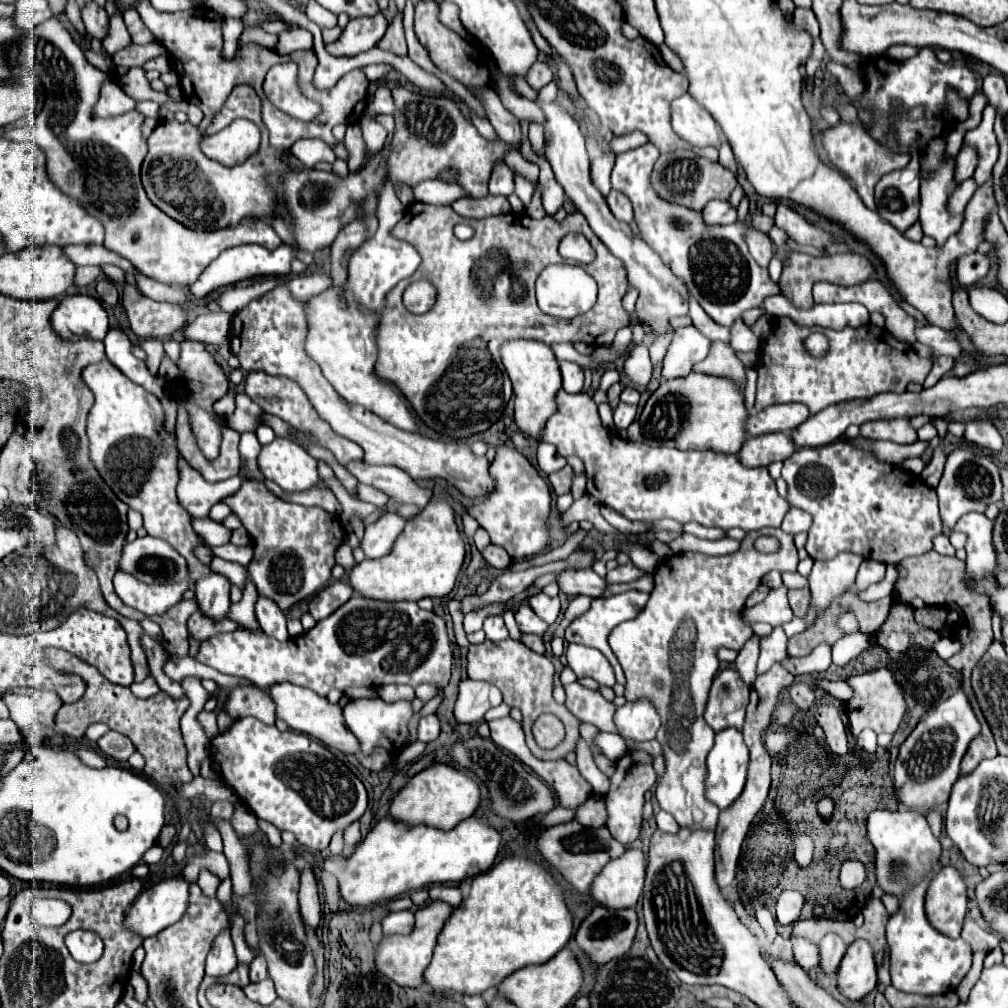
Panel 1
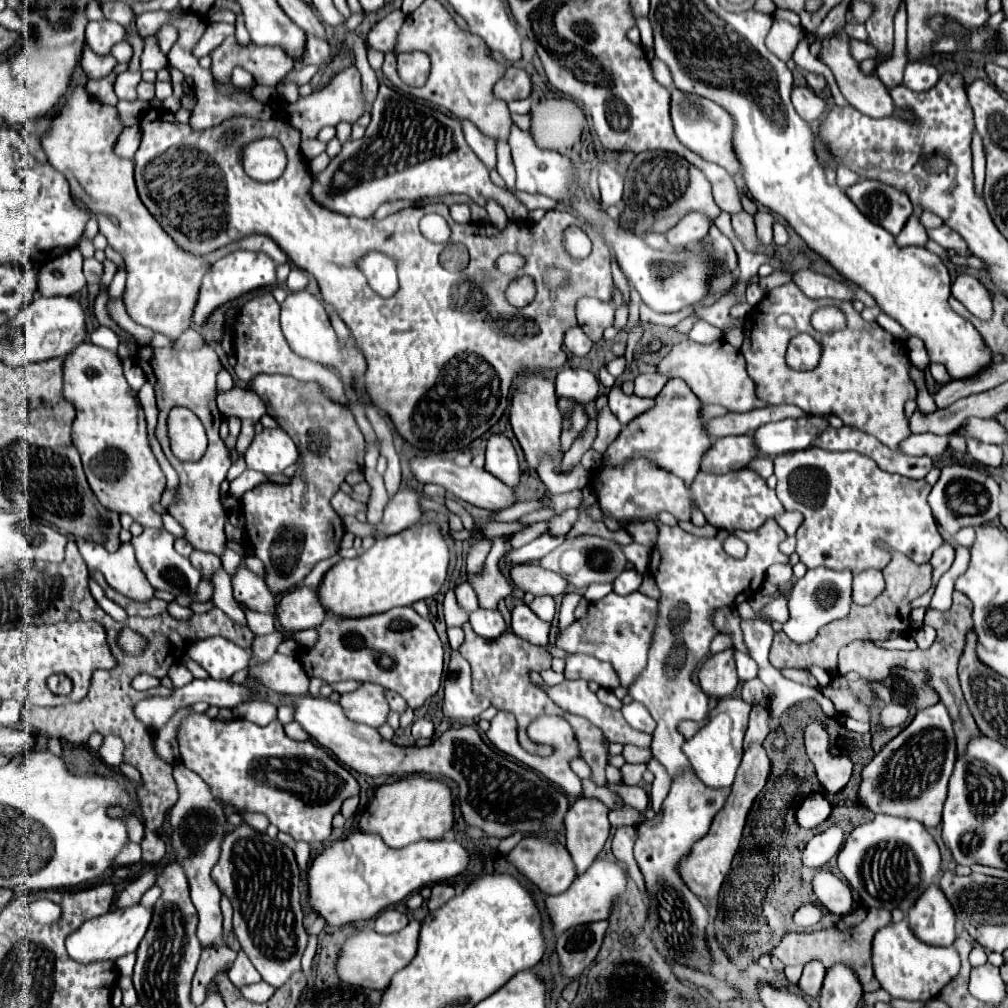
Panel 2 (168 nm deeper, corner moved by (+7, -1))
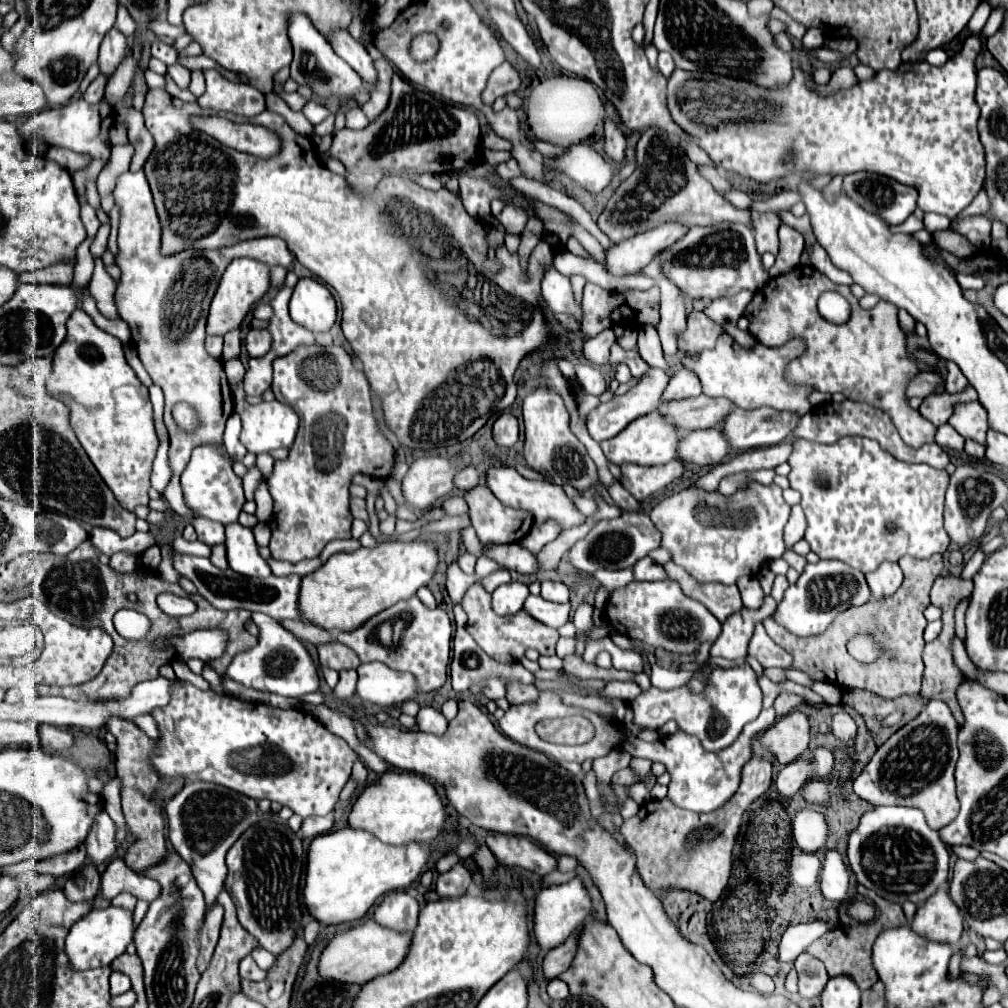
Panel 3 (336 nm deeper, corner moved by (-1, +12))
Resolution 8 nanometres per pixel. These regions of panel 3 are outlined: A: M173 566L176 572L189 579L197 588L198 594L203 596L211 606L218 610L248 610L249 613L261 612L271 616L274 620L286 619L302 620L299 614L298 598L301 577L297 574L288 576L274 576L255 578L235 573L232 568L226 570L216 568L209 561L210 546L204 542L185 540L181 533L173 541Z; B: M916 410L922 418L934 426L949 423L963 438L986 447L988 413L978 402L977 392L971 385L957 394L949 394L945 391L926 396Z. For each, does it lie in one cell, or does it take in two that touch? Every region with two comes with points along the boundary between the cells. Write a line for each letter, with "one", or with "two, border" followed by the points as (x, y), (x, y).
A: two, border (174, 551), (190, 554), (206, 556)
B: two, border (977, 401), (959, 401), (947, 418), (948, 422)

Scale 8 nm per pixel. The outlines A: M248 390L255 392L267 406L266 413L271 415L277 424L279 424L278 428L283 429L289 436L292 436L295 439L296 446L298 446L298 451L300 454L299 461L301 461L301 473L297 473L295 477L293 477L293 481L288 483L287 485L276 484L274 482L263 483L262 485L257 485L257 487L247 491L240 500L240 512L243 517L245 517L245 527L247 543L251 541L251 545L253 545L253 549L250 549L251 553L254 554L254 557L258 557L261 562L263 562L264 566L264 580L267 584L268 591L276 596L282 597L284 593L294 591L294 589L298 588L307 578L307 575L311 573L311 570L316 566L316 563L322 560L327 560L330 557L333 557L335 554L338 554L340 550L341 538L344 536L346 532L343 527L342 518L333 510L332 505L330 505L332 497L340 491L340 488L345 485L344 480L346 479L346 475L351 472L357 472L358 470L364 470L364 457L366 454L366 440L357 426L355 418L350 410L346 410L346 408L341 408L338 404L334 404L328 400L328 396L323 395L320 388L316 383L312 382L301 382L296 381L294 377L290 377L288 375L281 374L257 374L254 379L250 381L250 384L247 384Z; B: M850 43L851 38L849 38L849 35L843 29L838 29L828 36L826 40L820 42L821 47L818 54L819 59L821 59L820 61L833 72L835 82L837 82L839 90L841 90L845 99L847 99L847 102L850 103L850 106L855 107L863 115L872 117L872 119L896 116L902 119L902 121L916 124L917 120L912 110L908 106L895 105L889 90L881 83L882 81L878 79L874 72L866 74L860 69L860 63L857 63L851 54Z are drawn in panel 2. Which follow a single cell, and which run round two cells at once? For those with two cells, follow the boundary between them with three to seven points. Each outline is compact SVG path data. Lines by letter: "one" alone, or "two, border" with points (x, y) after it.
A: one
B: one

